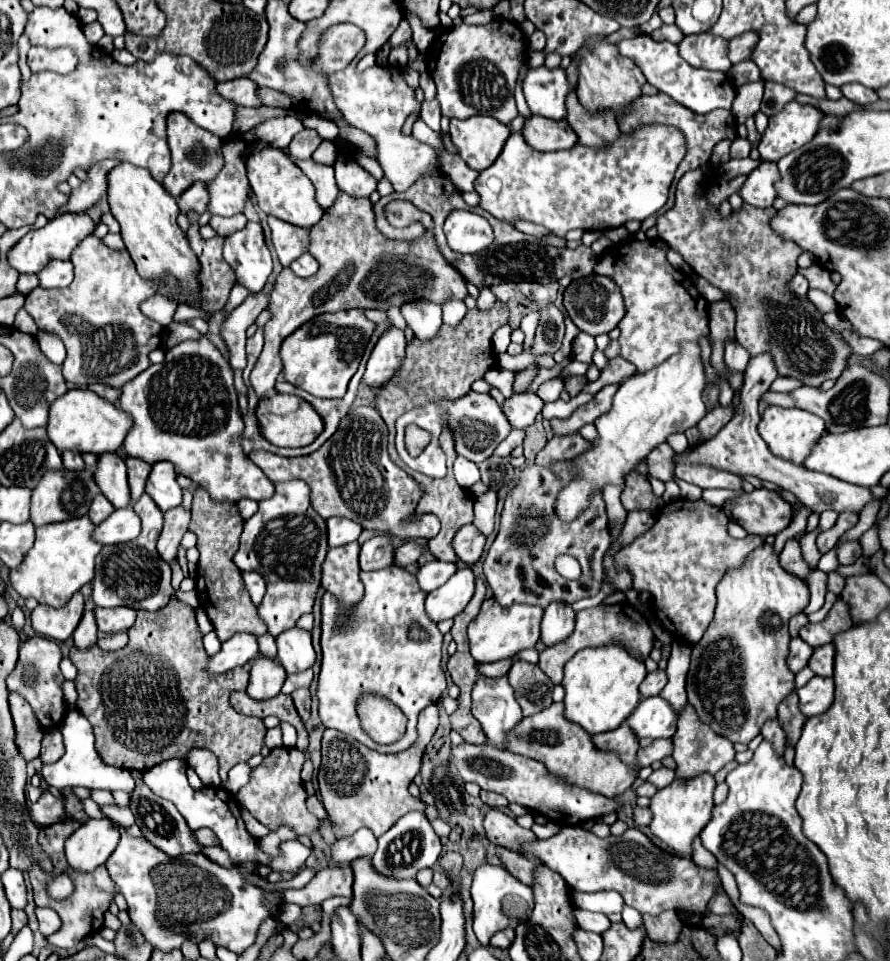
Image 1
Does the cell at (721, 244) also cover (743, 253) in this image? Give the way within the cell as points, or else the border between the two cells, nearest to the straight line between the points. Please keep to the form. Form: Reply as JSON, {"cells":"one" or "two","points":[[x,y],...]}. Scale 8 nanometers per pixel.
{"cells":"one","points":[[733,243]]}

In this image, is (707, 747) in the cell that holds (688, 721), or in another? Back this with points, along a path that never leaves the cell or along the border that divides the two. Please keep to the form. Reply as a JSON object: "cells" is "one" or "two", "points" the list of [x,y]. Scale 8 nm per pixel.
{"cells":"one","points":[[700,735]]}

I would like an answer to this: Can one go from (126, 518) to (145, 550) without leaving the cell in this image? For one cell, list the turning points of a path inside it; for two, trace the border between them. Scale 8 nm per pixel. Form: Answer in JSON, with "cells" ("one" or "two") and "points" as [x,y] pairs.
{"cells":"two","points":[[104,546],[130,543],[140,537],[142,531],[142,521],[139,515],[137,515],[137,513],[133,511],[132,506]]}

